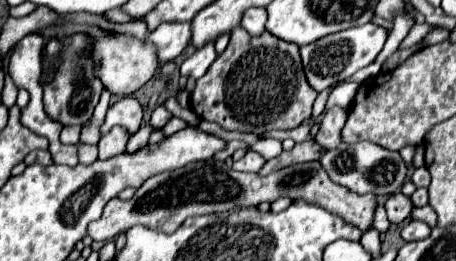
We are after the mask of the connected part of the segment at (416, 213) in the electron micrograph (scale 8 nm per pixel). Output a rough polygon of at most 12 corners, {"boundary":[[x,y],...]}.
{"boundary":[[431,206],[413,208],[411,218],[437,224]]}

